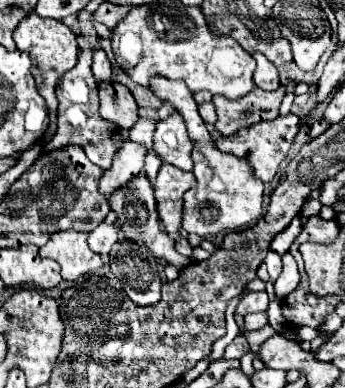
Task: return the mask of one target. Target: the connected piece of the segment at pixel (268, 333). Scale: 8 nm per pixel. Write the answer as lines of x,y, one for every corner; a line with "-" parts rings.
235,313
234,318
236,323
242,332
242,335
247,338
247,342
249,342
249,346
251,346
251,352
253,352
253,366
255,366
255,370
261,370
261,368
265,368
265,364
261,364
261,358
259,358
259,348
265,340
273,336
275,334
275,330
271,328
268,324
255,332
247,332
244,326
244,317

